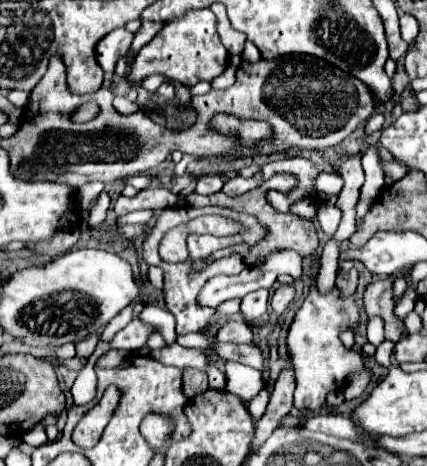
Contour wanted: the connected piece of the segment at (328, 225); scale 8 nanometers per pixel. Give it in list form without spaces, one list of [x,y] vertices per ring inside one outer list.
[[[323,206],[323,208],[317,208],[317,220],[319,220],[322,230],[328,236],[332,236],[338,229],[339,220],[341,220],[339,208],[335,208],[335,206]]]

